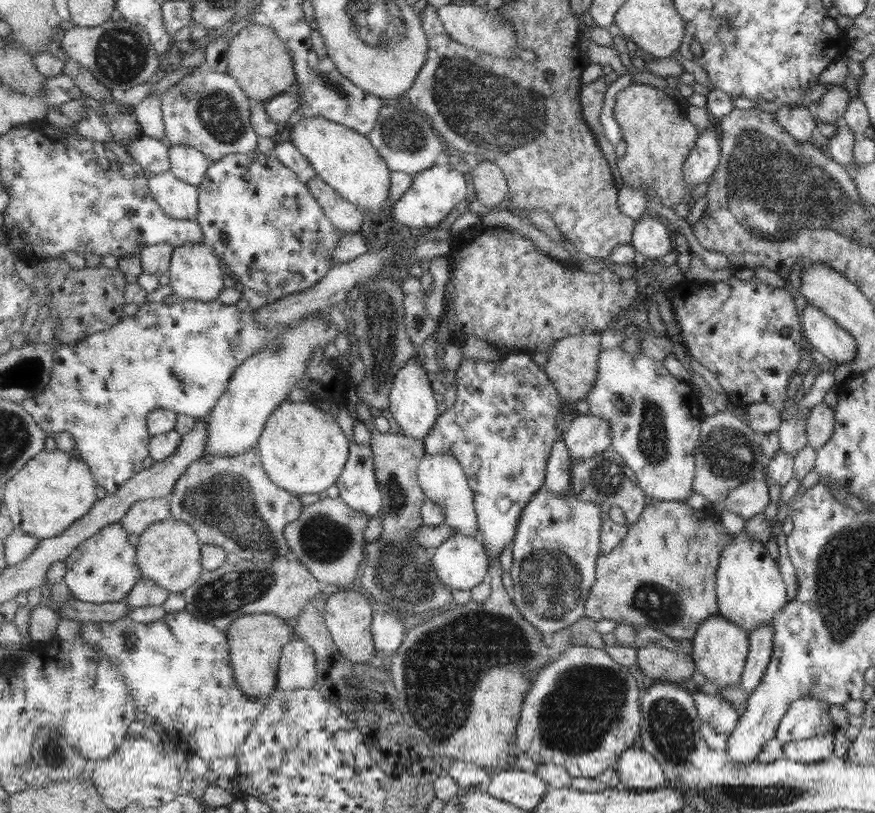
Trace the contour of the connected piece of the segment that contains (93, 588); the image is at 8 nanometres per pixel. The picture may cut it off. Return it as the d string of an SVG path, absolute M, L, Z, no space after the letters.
M121 523L102 528L95 537L84 540L67 557L64 581L79 600L103 604L119 602L127 598L142 578L143 572L138 563L136 547L129 543L130 532Z

